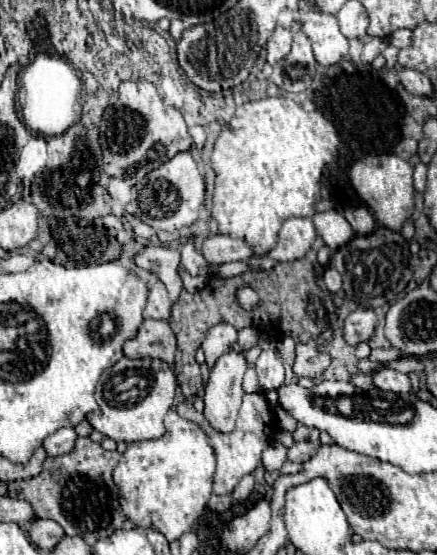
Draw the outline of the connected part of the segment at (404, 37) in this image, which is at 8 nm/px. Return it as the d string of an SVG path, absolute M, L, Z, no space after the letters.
M396 30L388 36L388 44L396 46L396 48L406 48L406 44L410 44L410 30Z

